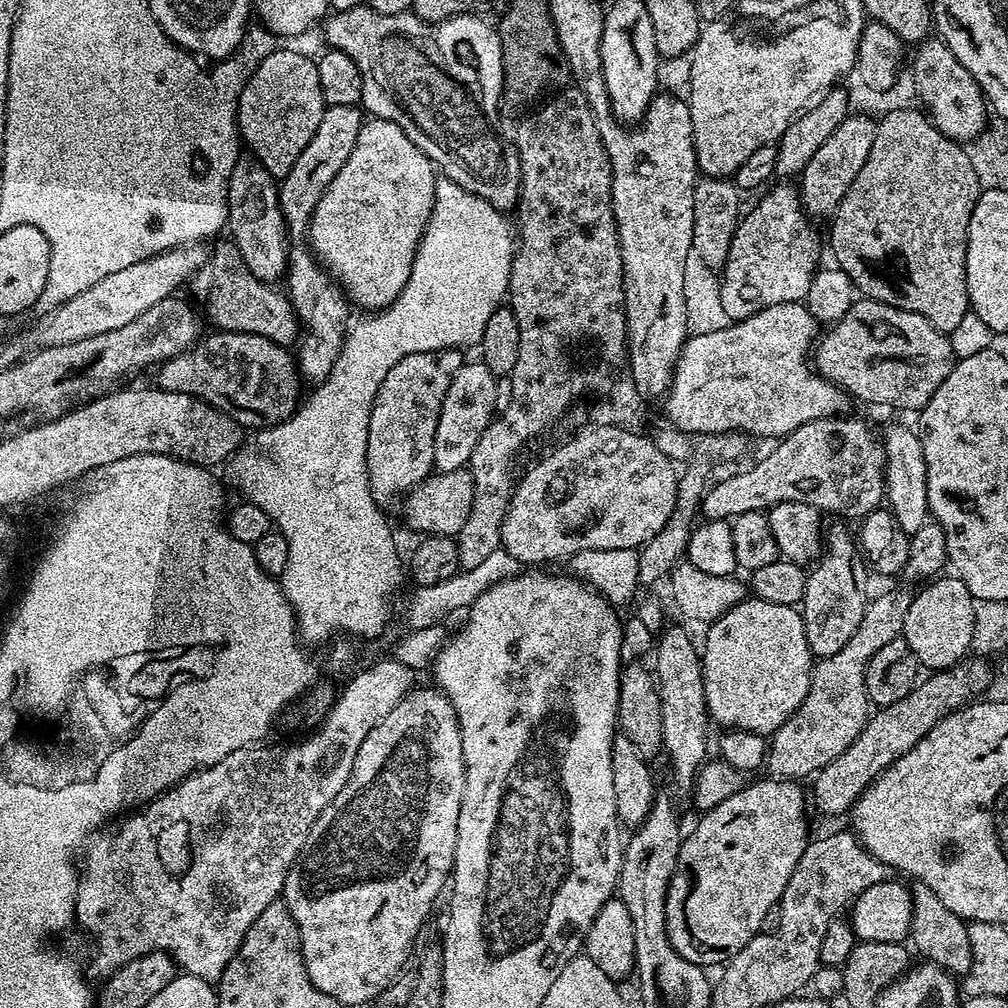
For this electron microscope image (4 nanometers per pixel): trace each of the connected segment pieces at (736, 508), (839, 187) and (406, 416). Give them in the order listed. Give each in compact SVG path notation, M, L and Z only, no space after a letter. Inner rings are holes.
M835 416L822 420L811 420L794 429L779 441L773 452L768 452L753 468L745 472L736 472L725 480L720 480L703 494L699 511L704 520L727 520L747 512L764 512L782 502L802 502L819 510L821 514L833 512L836 516L845 516L848 520L859 522L866 514L885 503L884 470L886 453L881 437L868 429L864 420L844 420Z
M849 114L830 138L815 151L814 158L810 159L798 177L800 203L804 205L804 211L809 217L828 218L836 211L846 190L850 190L850 182L858 178L858 170L862 170L862 166L866 166L866 158L870 158L870 146L874 146L876 126L875 119Z
M455 348L442 352L410 354L386 374L370 414L370 430L366 446L368 488L377 504L387 506L392 499L403 497L433 475L435 430L443 399L451 380L465 363L465 357Z

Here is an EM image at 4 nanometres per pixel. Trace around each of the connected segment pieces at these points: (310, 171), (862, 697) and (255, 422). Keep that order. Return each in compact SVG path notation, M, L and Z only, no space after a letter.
M355 104L327 105L322 114L322 122L318 122L318 130L314 130L314 138L310 138L306 150L298 154L298 162L294 162L294 166L290 166L288 173L279 181L281 214L284 215L287 235L293 241L305 239L314 206L318 206L326 186L334 182L334 174L338 174L338 170L346 166L346 158L350 158L350 150L354 150L358 142L358 130L362 130L365 122L365 113Z
M900 588L894 589L893 592L884 592L881 596L873 595L862 614L862 622L858 630L854 630L854 638L850 638L850 642L846 642L846 646L842 646L838 654L830 654L815 661L810 678L810 690L802 706L798 706L798 710L794 710L791 718L779 730L771 733L768 740L766 772L769 777L797 782L803 781L803 776L815 777L817 772L821 772L830 762L834 762L834 758L838 758L838 754L842 754L842 750L846 750L850 742L858 738L858 734L862 734L870 715L870 701L866 690L866 666L870 658L878 654L882 646L886 646L886 642L901 639L906 622L906 610L910 610L912 598L911 591L903 592Z
M213 331L213 336L197 339L192 347L178 354L174 358L165 360L155 369L155 383L162 390L170 390L178 394L190 394L194 398L204 400L210 406L222 410L231 420L236 420L245 429L259 430L273 428L283 420L289 420L302 400L300 384L302 377L298 367L298 360L292 356L283 344L276 344L270 338L258 334L245 332Z

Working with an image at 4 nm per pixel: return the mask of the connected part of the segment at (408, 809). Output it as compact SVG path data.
M413 687L412 691L405 694L402 702L366 734L366 742L358 750L358 758L354 758L354 770L350 770L350 778L342 790L322 810L318 822L310 830L310 834L304 843L304 851L300 854L298 866L288 872L288 877L284 883L282 899L287 904L290 914L300 931L300 949L306 962L306 970L322 990L322 994L330 994L341 1006L348 1004L364 1004L367 1000L375 1001L380 993L395 981L400 975L404 964L408 960L408 955L412 952L412 943L416 940L416 935L420 932L420 927L428 920L428 915L432 912L432 903L440 896L440 891L445 891L452 874L452 864L454 863L454 850L458 842L458 810L462 806L464 797L464 751L462 750L462 734L456 721L456 711L449 700L444 697L444 693L435 687L420 688Z

